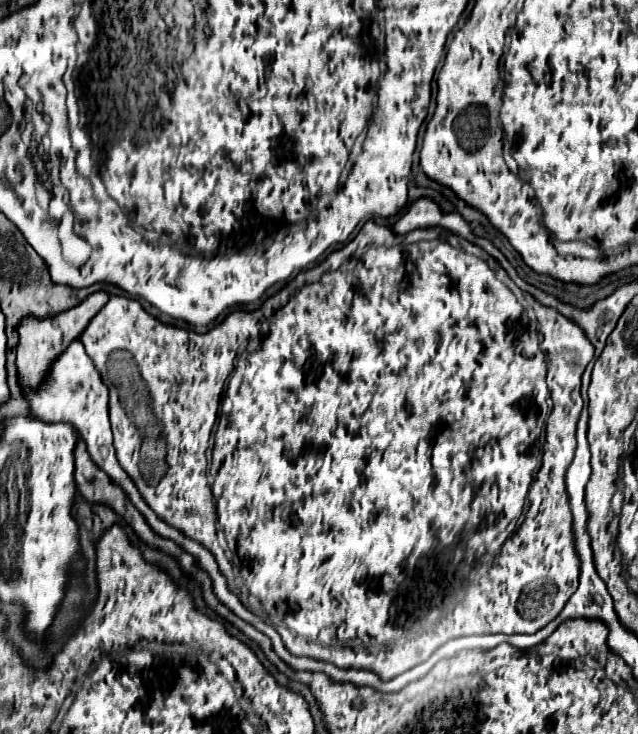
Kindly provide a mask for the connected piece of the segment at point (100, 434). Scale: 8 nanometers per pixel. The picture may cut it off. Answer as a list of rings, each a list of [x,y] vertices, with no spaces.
[[[81,341],[71,343],[67,351],[59,355],[59,359],[55,359],[47,379],[41,383],[41,387],[35,393],[27,391],[25,387],[21,389],[23,389],[23,395],[27,395],[27,401],[31,403],[31,413],[37,419],[47,421],[47,423],[59,423],[59,421],[71,423],[77,431],[81,431],[81,437],[87,443],[91,459],[103,471],[107,471],[111,479],[123,485],[123,469],[119,467],[119,461],[115,459],[113,435],[111,435],[111,423],[109,423],[109,407],[107,407],[109,389],[101,381],[101,375],[95,369],[89,355],[85,353],[85,347],[81,345]]]

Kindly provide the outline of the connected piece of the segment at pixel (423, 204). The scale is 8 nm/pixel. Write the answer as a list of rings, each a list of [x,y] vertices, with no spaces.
[[[422,197],[413,201],[409,205],[409,209],[405,211],[403,217],[399,217],[393,225],[391,225],[391,231],[395,235],[405,235],[413,229],[427,227],[427,205],[431,205],[431,201],[427,201],[427,197]]]

